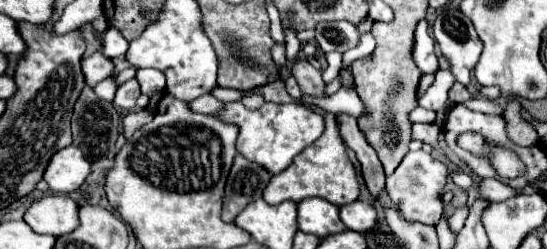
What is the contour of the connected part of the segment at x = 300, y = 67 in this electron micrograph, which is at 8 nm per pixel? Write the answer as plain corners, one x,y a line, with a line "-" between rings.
297,58
291,64
291,74
297,78
303,94
311,94
311,96
323,96
323,88
325,82
321,80
321,70
313,68
305,58

